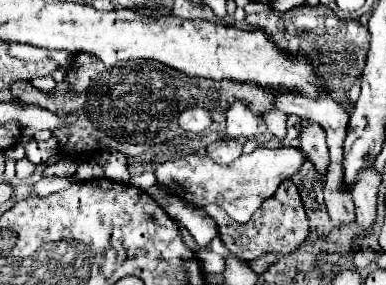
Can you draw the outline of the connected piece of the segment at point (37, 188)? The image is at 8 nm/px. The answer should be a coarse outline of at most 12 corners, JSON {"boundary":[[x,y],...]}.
{"boundary":[[45,177],[33,185],[33,195],[47,197],[71,185],[71,177]]}

